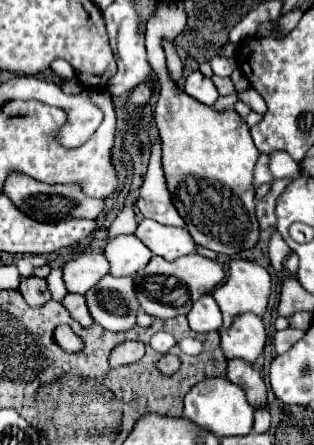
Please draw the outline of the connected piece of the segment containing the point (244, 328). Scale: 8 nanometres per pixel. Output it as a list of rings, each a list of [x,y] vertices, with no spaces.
[[[241,314],[229,330],[219,330],[221,334],[221,348],[227,358],[241,358],[249,364],[263,354],[267,344],[265,324],[255,314]]]

